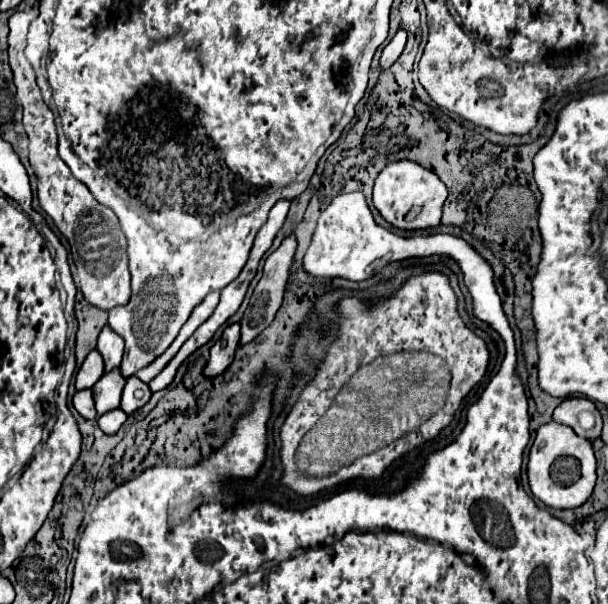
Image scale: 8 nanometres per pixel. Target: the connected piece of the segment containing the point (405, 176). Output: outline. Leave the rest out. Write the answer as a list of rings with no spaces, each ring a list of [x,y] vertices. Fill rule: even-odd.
[[[407,160],[387,164],[373,186],[373,206],[395,228],[401,230],[425,230],[435,228],[441,222],[441,208],[447,198],[447,188],[437,174]]]

